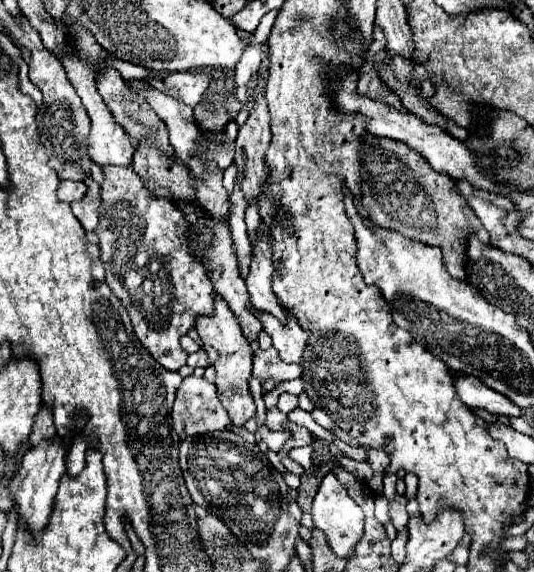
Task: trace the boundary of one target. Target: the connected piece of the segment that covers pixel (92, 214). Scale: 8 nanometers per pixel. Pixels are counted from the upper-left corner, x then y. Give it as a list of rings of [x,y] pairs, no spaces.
[[[91,176],[85,180],[85,184],[89,186],[87,196],[71,204],[71,210],[85,228],[85,232],[95,232],[99,226],[99,186],[91,180]]]

